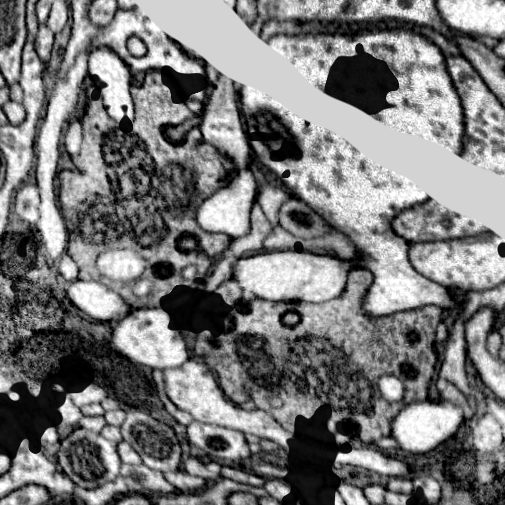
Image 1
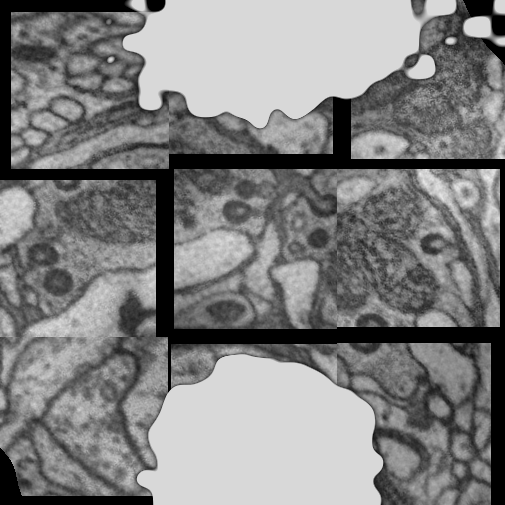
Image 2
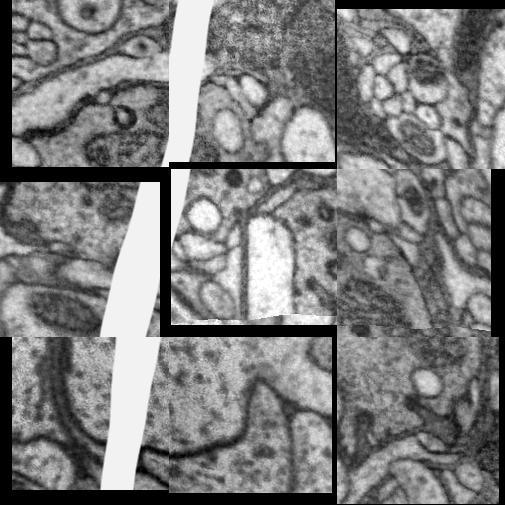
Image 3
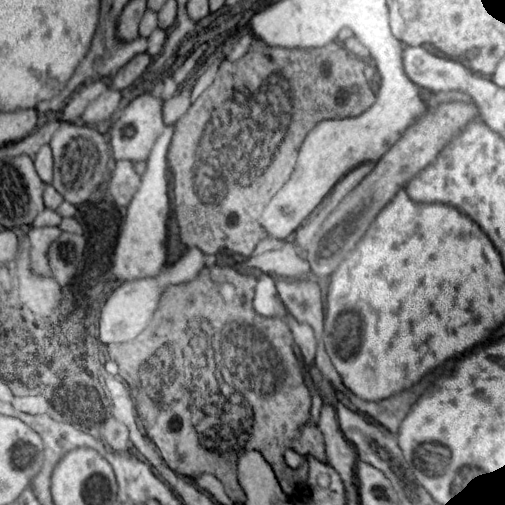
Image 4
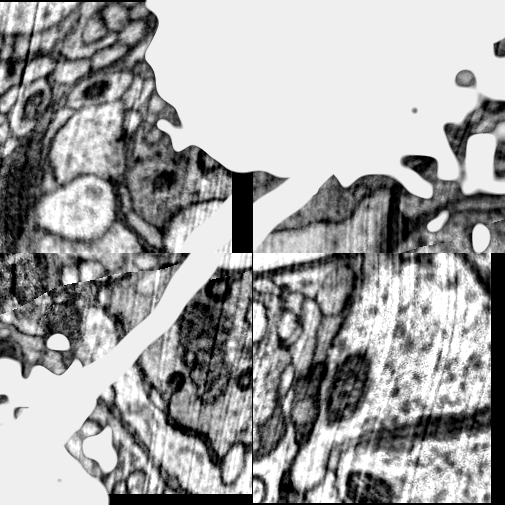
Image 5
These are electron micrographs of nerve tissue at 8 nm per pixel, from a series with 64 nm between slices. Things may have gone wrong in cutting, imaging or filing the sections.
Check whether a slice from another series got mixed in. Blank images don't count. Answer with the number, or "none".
none

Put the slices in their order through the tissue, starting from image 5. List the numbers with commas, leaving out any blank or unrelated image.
5, 3, 1, 2, 4

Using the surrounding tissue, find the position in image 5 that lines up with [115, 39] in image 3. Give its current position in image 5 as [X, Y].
[104, 414]

